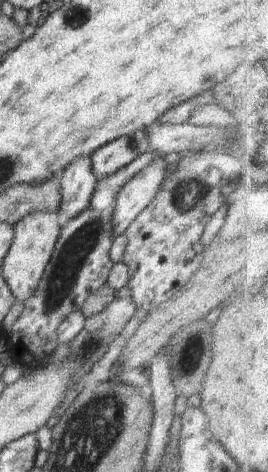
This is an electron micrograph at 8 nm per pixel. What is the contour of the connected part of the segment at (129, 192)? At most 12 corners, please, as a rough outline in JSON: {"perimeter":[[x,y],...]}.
{"perimeter":[[165,156],[117,194],[113,238],[124,234],[160,190]]}

